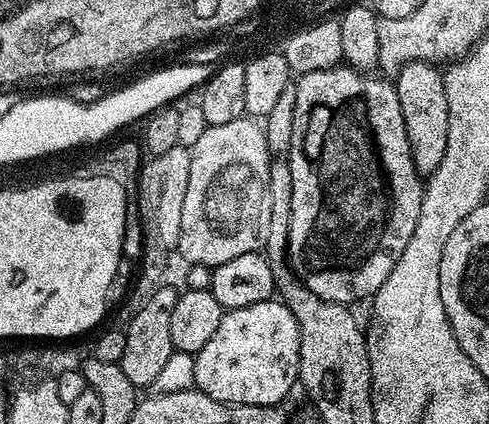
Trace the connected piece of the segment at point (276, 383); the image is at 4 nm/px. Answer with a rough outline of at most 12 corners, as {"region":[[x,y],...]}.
{"region":[[282,300],[224,313],[194,356],[213,400],[280,405],[299,376]]}

